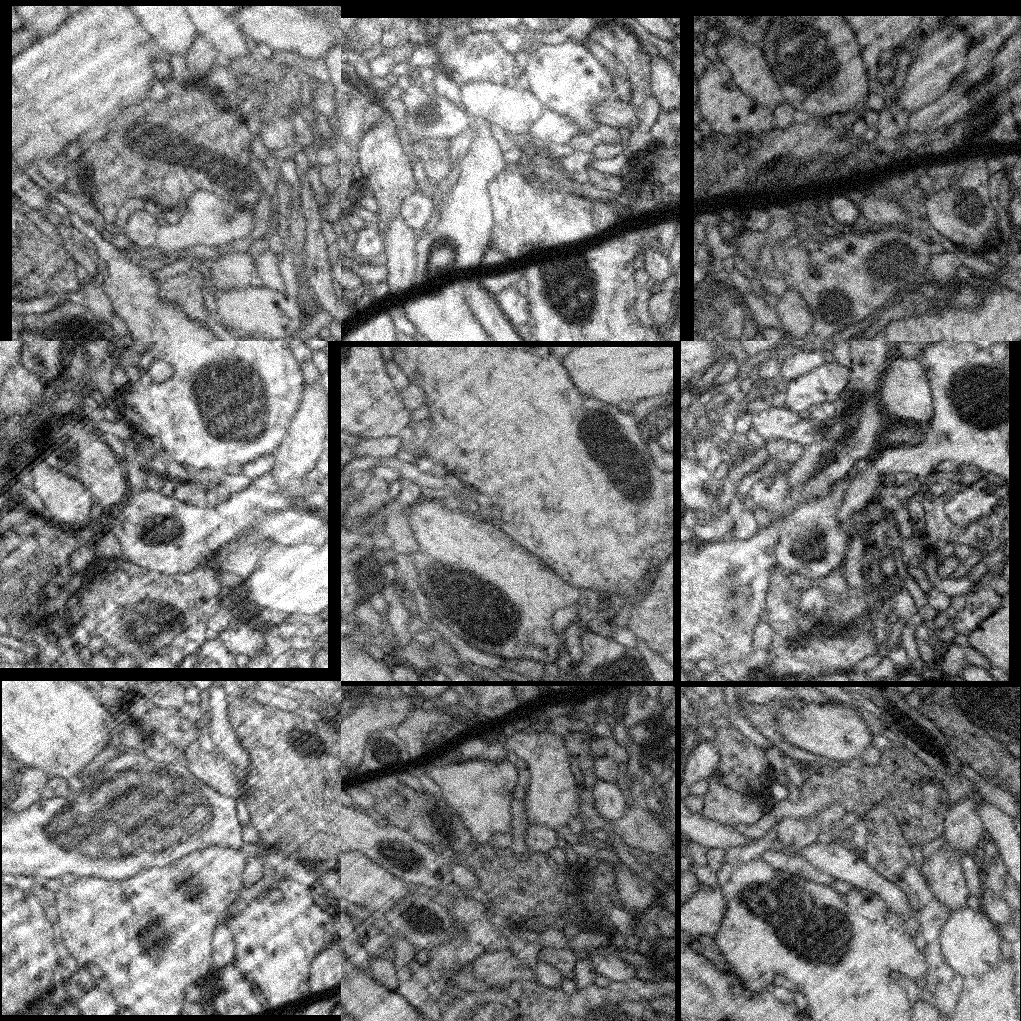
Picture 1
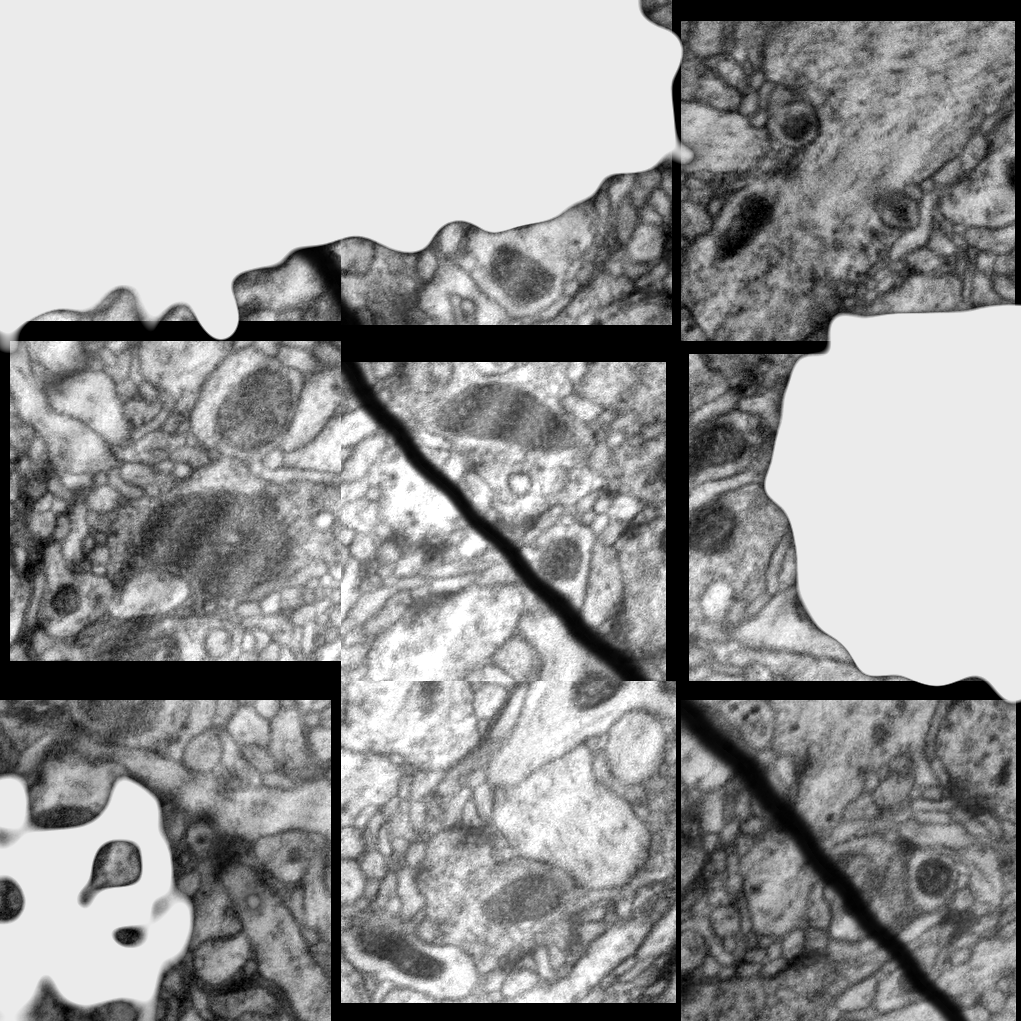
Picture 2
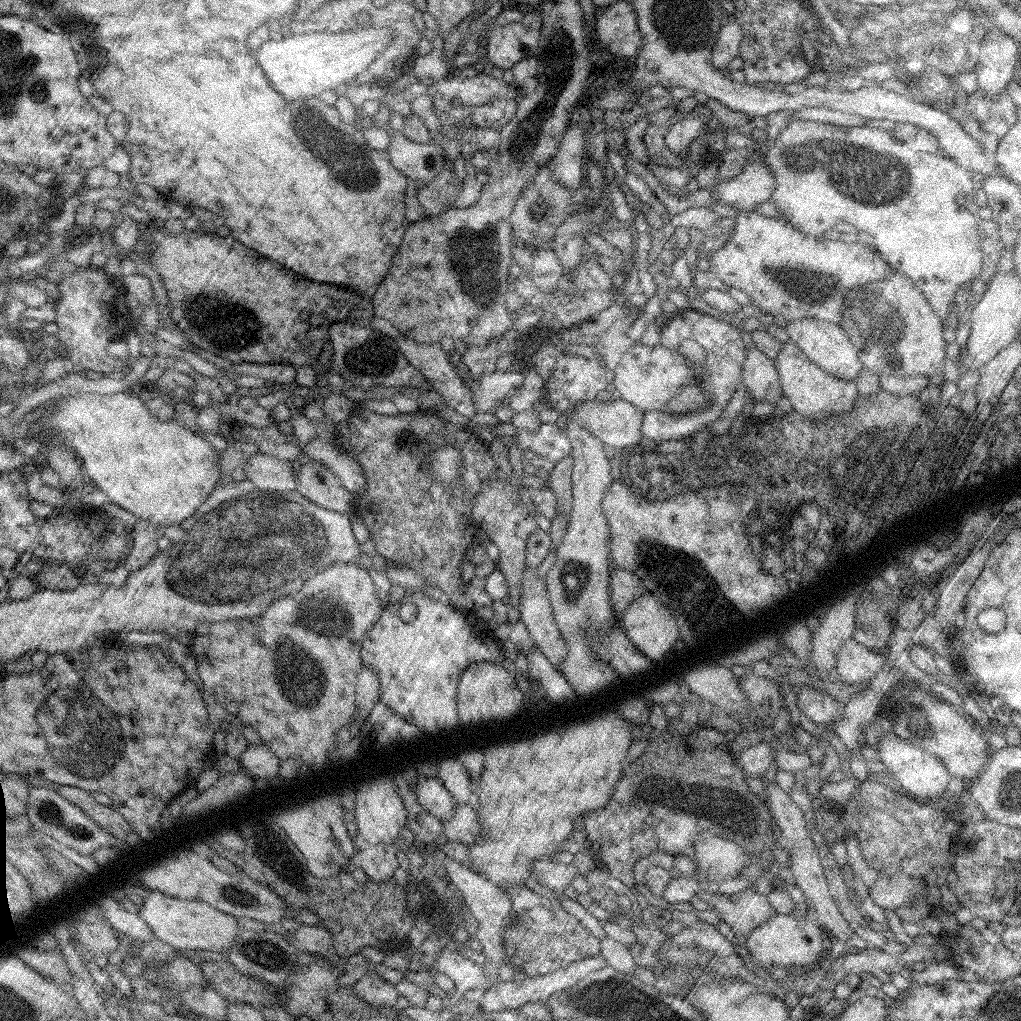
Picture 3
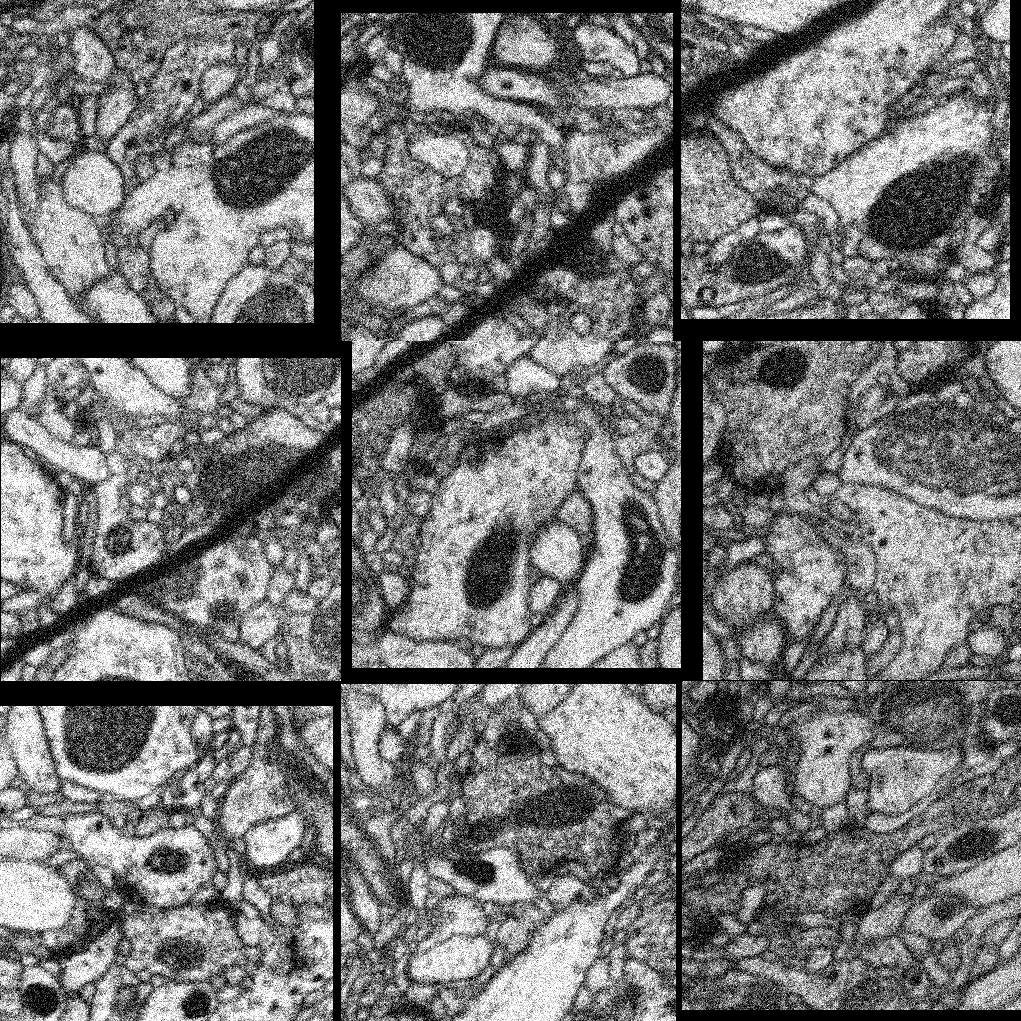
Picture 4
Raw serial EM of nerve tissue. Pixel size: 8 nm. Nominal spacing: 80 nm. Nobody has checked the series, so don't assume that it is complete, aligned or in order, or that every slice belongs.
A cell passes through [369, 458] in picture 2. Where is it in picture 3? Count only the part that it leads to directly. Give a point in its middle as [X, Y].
[759, 374]

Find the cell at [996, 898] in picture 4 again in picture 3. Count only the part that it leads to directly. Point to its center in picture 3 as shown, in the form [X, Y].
[180, 925]

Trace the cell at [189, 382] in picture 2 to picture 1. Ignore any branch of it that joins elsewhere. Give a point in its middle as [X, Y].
[773, 923]

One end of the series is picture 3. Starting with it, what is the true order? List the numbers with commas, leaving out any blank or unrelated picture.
3, 1, 4, 2

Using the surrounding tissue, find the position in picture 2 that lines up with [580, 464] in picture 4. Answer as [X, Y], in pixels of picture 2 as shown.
[524, 615]

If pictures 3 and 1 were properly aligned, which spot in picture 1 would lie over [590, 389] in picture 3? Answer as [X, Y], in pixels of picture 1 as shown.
[497, 74]

